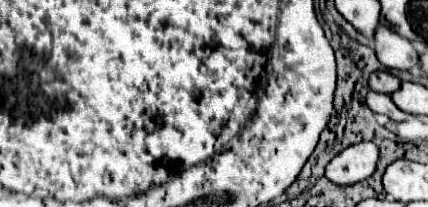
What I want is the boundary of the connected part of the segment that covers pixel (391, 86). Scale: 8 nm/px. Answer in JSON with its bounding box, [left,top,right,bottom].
[369,71,401,95]

